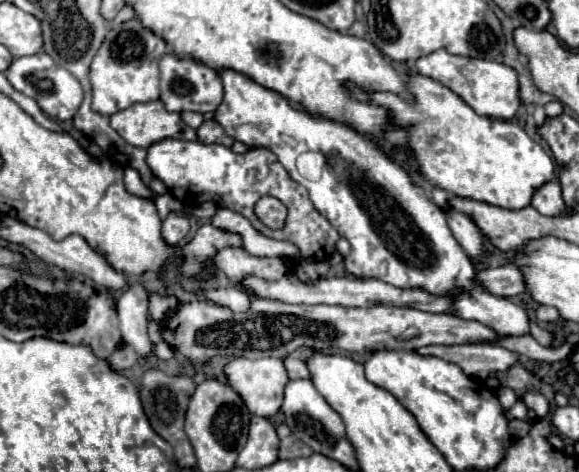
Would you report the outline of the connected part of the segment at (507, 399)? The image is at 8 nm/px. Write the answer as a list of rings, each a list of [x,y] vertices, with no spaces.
[[[502,386],[502,388],[500,388],[500,392],[498,392],[498,400],[500,400],[500,404],[502,404],[504,408],[510,408],[510,406],[514,406],[514,402],[518,400],[518,396],[514,394],[514,390],[512,390],[512,388]]]

